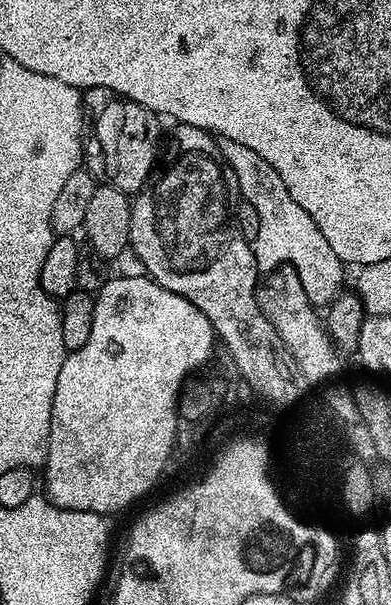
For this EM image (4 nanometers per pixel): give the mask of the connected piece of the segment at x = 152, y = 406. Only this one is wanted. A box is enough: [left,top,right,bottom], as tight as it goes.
[43,275,215,514]

